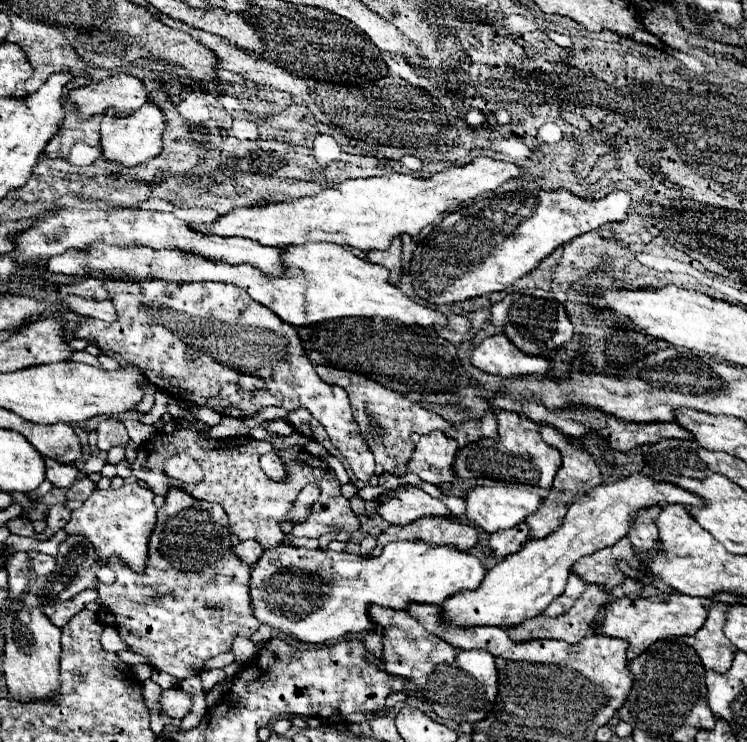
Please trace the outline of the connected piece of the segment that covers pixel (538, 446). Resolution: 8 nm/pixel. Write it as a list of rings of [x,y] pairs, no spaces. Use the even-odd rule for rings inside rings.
[[[498,412],[498,440],[482,438],[478,442],[470,442],[466,448],[458,448],[456,458],[454,458],[454,476],[460,480],[486,480],[486,482],[500,482],[500,484],[532,484],[532,486],[542,486],[550,488],[552,480],[560,468],[560,452],[554,446],[548,446],[542,436],[540,436],[540,426],[528,416],[518,414],[518,412]]]

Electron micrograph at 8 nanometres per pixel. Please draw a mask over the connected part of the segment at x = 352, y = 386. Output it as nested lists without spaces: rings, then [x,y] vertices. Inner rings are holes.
[[[316,366],[316,372],[318,372],[318,376],[324,382],[338,384],[338,386],[342,384],[344,390],[348,392],[352,408],[356,412],[358,424],[366,426],[368,444],[370,444],[370,450],[376,456],[376,466],[378,466],[376,474],[380,474],[380,472],[392,472],[392,470],[400,470],[400,474],[406,472],[408,462],[410,462],[412,452],[414,452],[414,444],[410,440],[410,432],[428,434],[432,430],[446,430],[446,428],[452,426],[450,422],[446,422],[438,414],[428,412],[426,408],[422,408],[418,402],[412,402],[410,398],[406,398],[402,394],[396,394],[396,392],[380,386],[378,382],[366,378],[366,376],[346,372],[340,378],[340,368],[330,368],[330,366]],[[386,466],[390,466],[390,468],[386,468]]]

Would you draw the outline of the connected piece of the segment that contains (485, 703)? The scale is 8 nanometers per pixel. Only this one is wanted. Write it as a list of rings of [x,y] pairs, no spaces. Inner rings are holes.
[[[370,606],[368,614],[372,616],[372,630],[382,636],[382,664],[386,672],[414,682],[434,702],[436,708],[432,710],[444,720],[474,724],[486,718],[498,692],[498,676],[490,652],[454,648],[442,638],[428,634],[404,610]]]

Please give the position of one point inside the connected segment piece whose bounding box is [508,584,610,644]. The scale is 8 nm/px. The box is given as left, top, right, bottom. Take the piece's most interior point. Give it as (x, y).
(571, 627)

